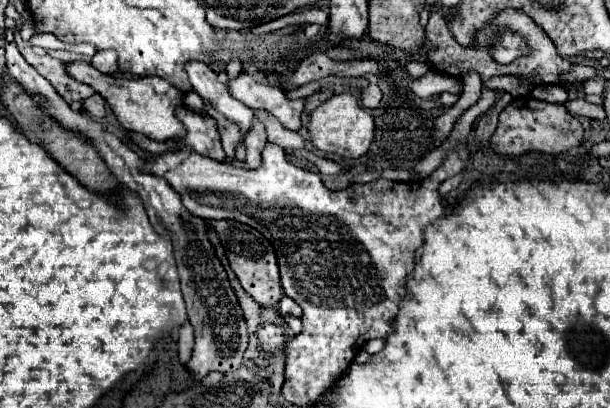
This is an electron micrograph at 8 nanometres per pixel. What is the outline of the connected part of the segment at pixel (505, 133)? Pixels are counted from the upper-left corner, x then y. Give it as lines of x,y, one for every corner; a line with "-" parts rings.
518,97
514,99
502,113
498,121
498,129
490,141
490,147
494,153
518,157
524,153
564,153
572,147
578,147
582,143
584,127
582,123
570,115
562,105
538,101
532,97

